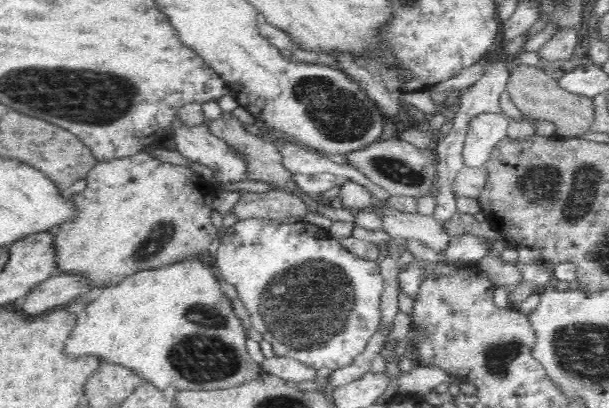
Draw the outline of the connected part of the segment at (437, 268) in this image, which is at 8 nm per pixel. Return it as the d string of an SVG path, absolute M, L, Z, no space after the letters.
M415 259L400 273L400 288L411 299L415 300L417 299L417 295L419 295L420 286L424 279L423 274L433 272L435 275L449 275L463 269L464 266L472 267L475 265L431 263L430 261L424 262L423 260Z

